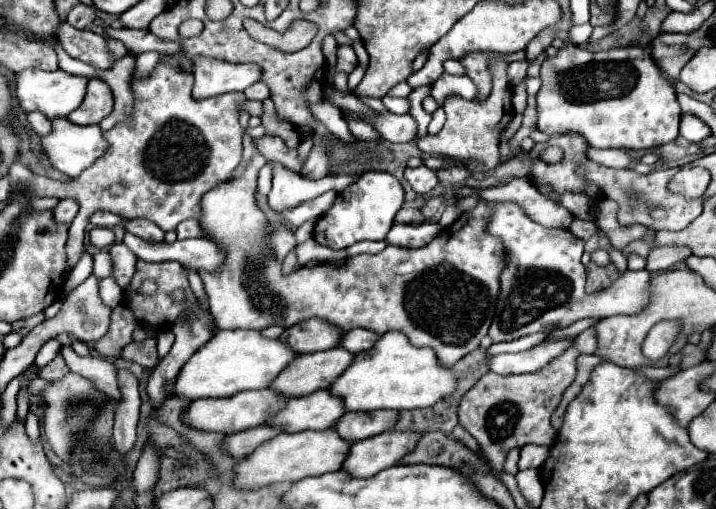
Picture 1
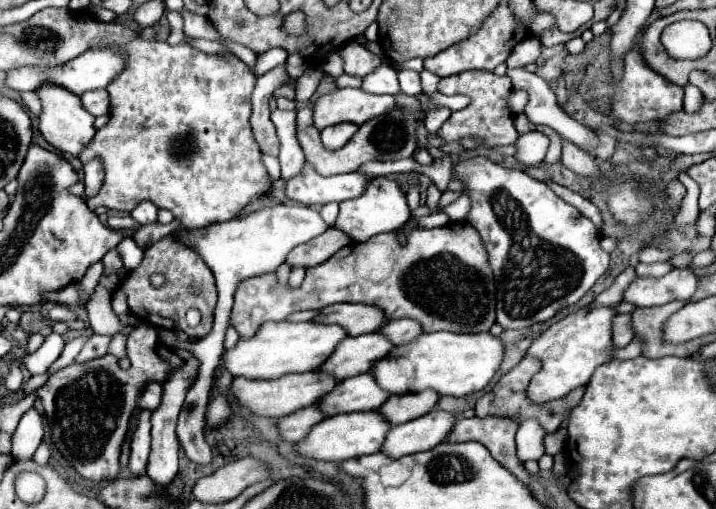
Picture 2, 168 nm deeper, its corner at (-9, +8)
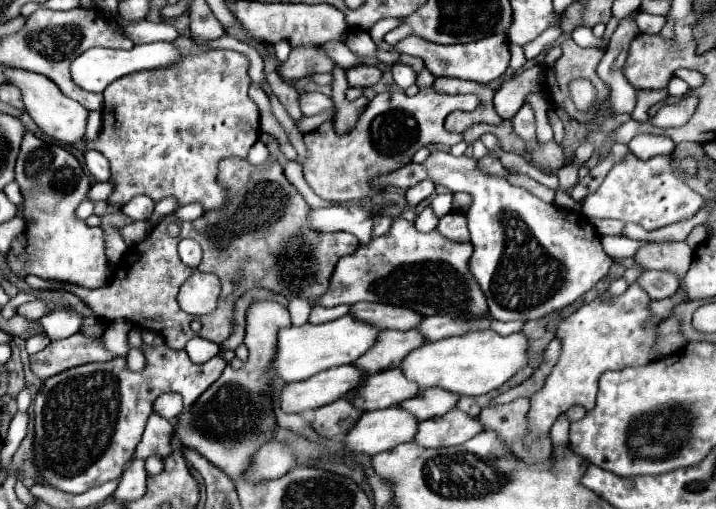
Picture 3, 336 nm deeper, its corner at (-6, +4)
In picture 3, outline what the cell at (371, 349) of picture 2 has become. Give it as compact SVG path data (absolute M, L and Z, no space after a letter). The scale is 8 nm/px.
M415 329L409 331L383 331L377 335L375 345L359 357L353 367L365 371L365 373L379 373L391 367L397 367L399 361L413 349L423 345L423 337L415 333Z

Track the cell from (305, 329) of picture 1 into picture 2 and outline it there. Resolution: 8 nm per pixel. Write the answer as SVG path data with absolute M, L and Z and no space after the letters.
M338 303L324 307L320 315L314 319L316 323L336 323L344 327L352 337L374 333L378 325L386 323L386 315L382 309L374 305L362 305L362 303Z

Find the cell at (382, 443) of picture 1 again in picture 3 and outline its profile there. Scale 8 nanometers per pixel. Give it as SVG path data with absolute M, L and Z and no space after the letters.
M451 409L443 417L431 417L427 421L421 421L413 437L413 443L425 449L449 447L449 445L459 445L469 441L479 431L483 431L483 427L479 425L477 419L469 417L459 409Z

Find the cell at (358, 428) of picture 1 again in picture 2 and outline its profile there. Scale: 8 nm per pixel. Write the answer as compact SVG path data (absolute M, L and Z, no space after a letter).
M426 389L426 393L406 393L406 395L392 395L390 401L386 401L380 411L386 415L386 419L392 425L398 423L406 423L412 421L416 417L422 417L424 413L432 411L438 403L438 393L430 393L430 389Z

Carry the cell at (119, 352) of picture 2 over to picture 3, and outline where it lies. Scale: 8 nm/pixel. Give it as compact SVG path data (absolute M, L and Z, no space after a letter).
M135 347L129 349L125 361L127 361L127 369L129 369L129 371L141 371L141 369L145 367L145 357L143 357L143 353L141 353L139 349L135 349Z

